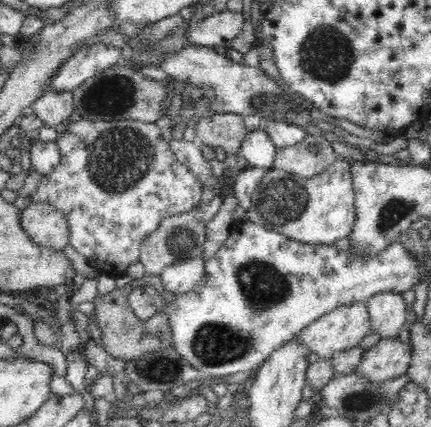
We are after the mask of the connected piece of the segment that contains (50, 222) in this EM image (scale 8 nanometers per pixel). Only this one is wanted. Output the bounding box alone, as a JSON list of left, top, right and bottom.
[22,201,70,249]

